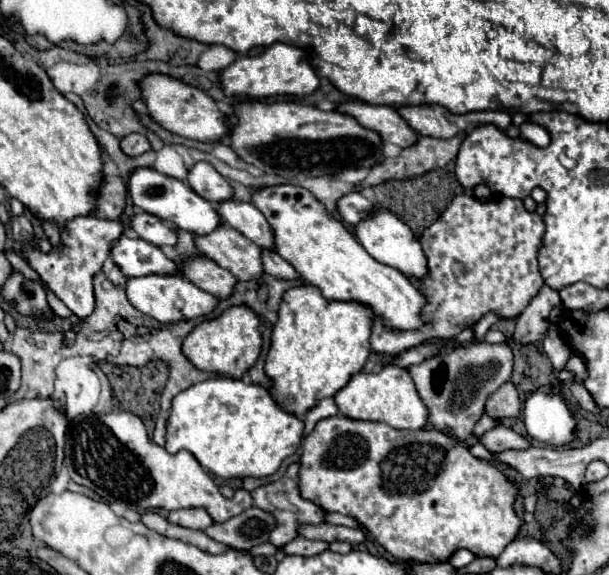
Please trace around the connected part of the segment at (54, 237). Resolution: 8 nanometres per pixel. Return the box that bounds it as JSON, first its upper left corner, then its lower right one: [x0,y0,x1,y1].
[43,221,61,247]

